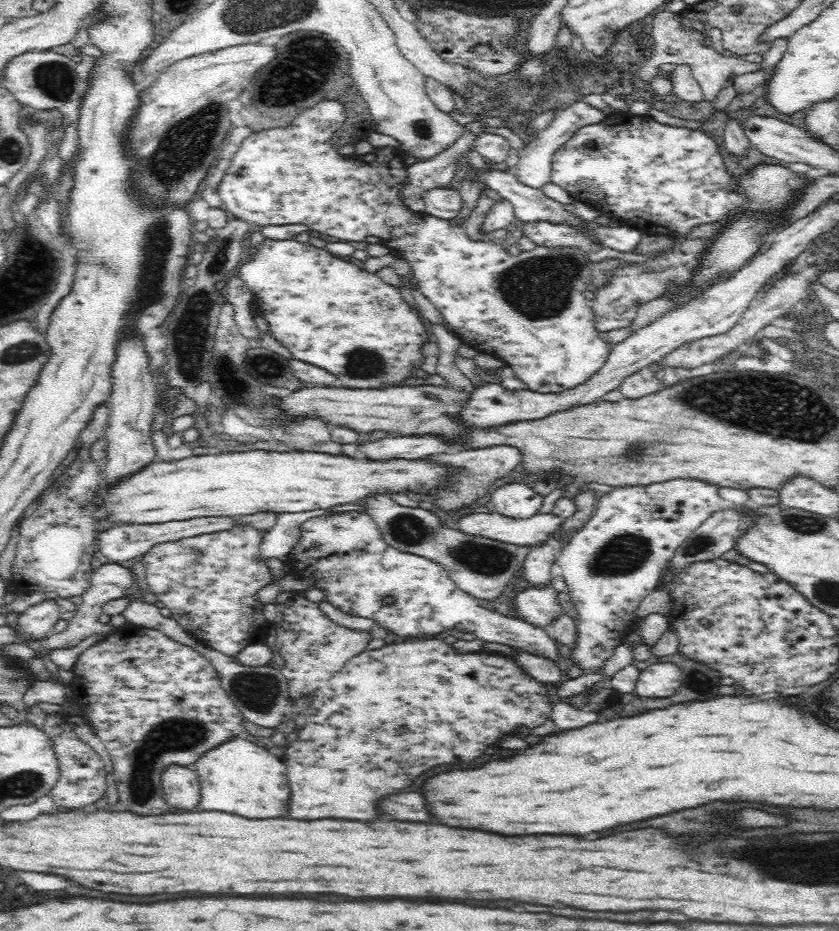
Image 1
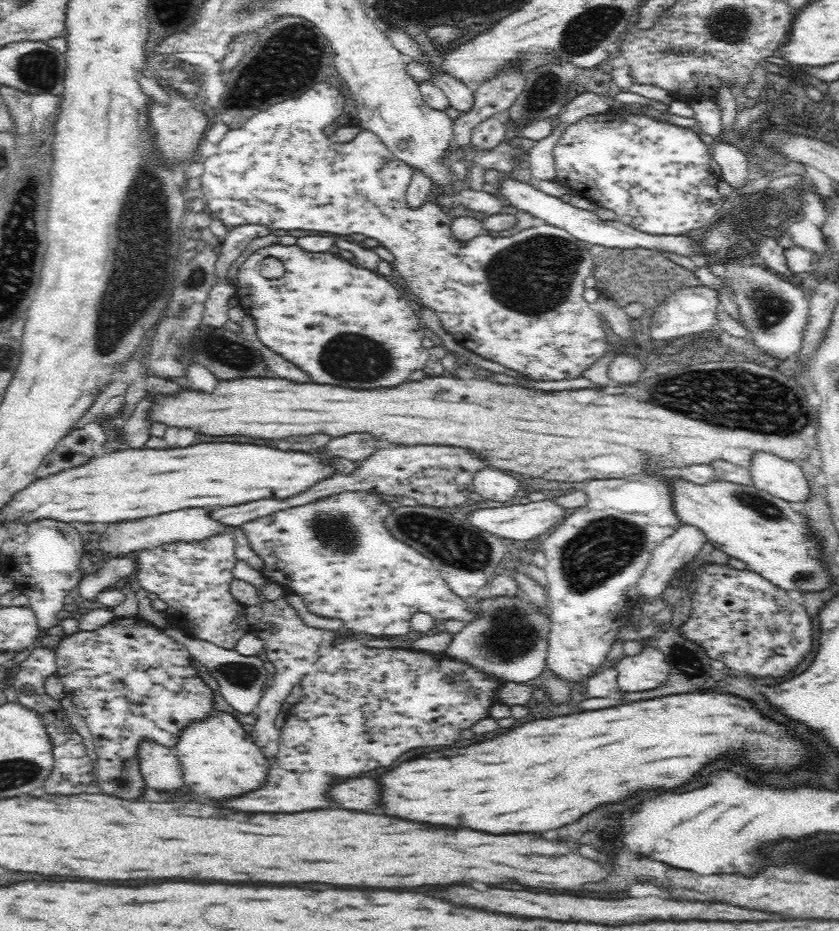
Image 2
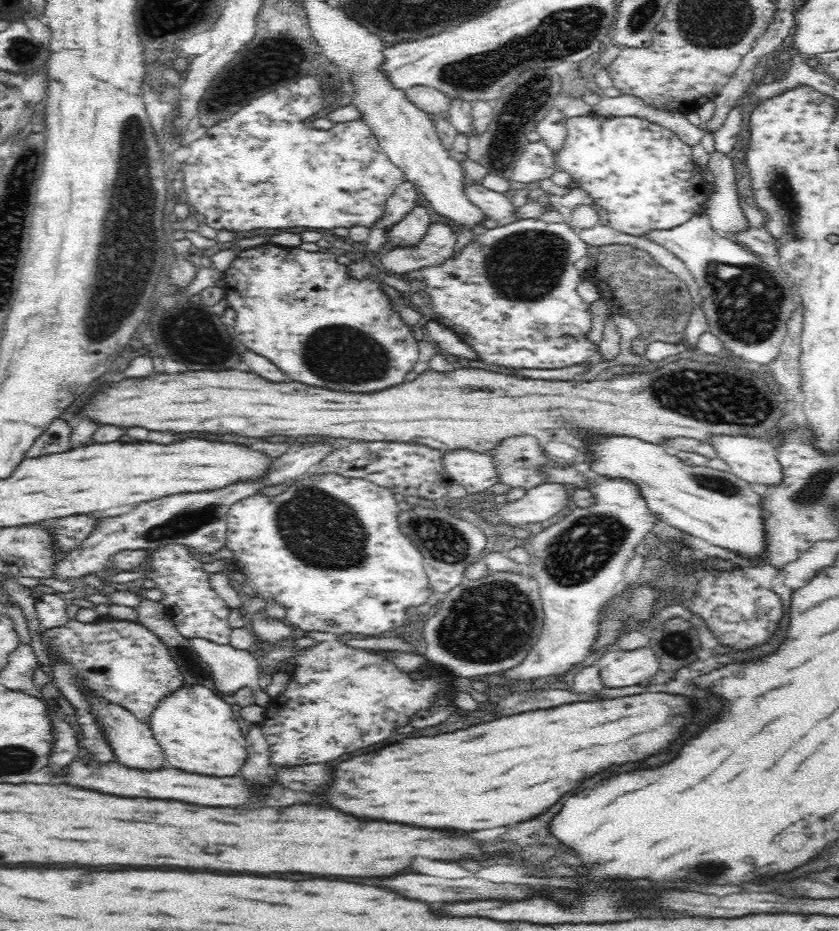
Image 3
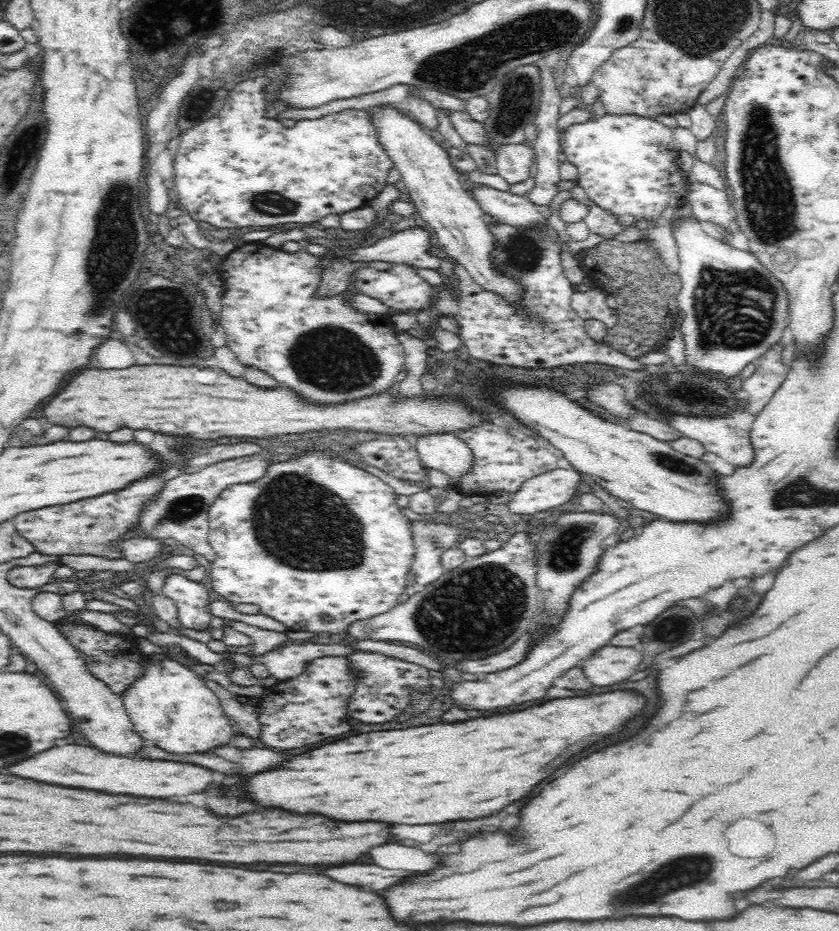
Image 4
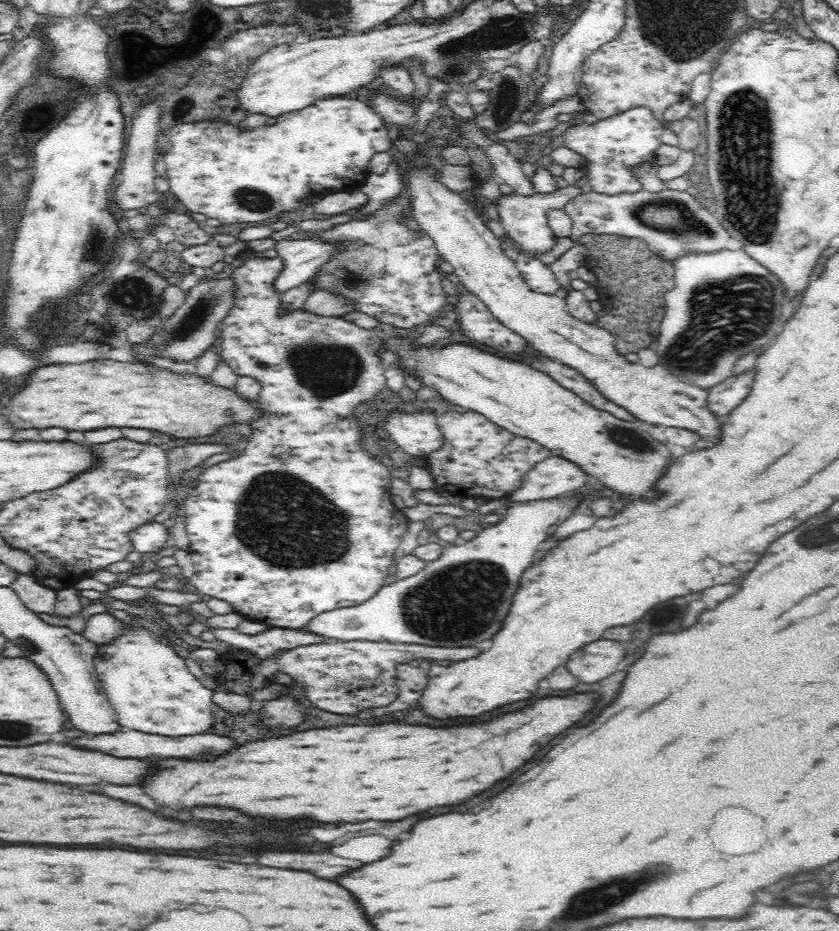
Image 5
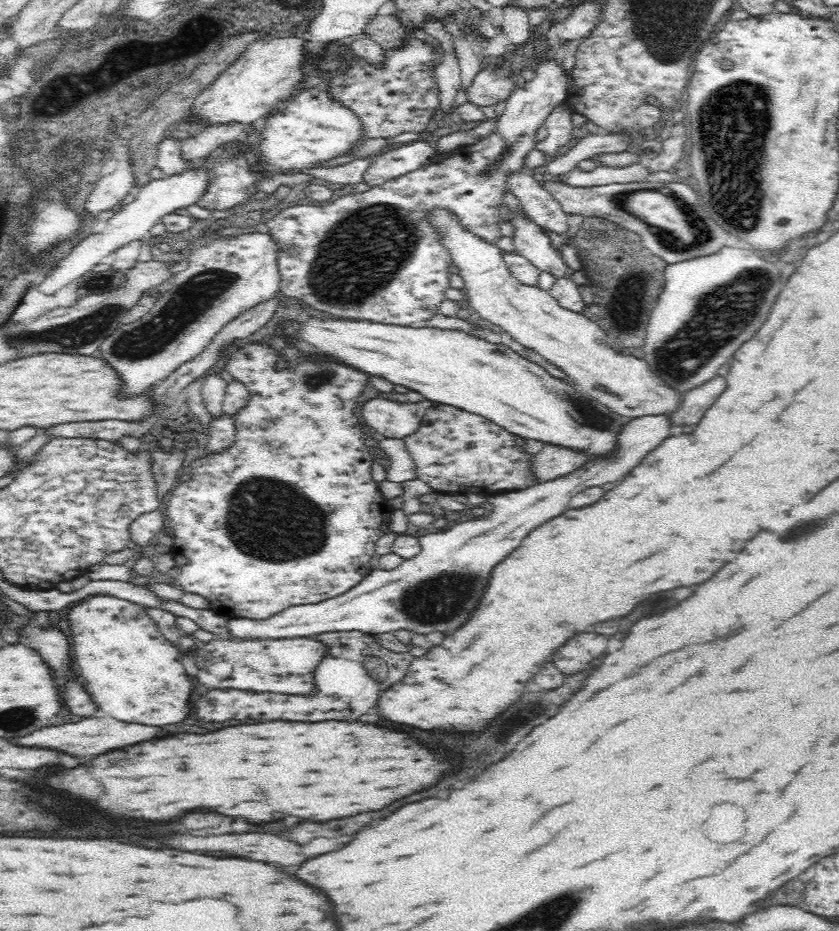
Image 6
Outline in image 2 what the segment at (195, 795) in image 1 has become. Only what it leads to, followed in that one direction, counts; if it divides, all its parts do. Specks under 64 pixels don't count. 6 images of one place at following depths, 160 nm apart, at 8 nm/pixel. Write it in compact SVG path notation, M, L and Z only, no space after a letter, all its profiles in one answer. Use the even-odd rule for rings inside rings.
M142 739L135 748L137 770L148 786L178 786L184 788L181 768L172 747L154 739Z

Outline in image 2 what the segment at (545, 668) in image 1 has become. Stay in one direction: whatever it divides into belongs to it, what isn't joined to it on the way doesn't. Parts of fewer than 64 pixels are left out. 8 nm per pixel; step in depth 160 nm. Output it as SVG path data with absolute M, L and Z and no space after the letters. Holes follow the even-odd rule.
M521 591L514 596L492 596L492 598L478 599L474 604L470 604L470 607L473 608L473 617L468 622L463 622L464 626L460 632L450 633L450 642L446 644L442 654L456 662L463 662L482 674L497 678L501 682L533 683L544 672L548 631L552 624L549 615L536 607Z

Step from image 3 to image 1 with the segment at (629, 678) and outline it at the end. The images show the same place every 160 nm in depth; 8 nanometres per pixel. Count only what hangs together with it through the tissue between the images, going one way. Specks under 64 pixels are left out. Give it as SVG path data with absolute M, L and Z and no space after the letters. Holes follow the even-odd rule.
M659 659L642 670L638 669L633 692L648 698L670 696L679 690L681 680L682 673L675 664Z

